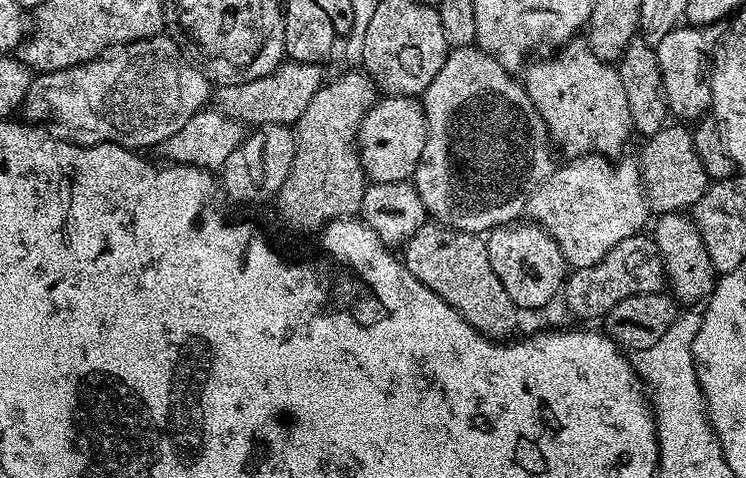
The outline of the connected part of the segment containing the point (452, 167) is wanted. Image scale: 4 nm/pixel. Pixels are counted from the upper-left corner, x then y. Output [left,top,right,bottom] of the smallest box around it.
[414,46,554,234]

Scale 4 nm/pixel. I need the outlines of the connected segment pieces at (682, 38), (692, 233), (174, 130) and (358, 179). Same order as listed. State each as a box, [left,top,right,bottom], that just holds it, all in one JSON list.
[[654,24,721,121],[654,211,718,306],[22,34,210,150],[274,70,378,233]]

